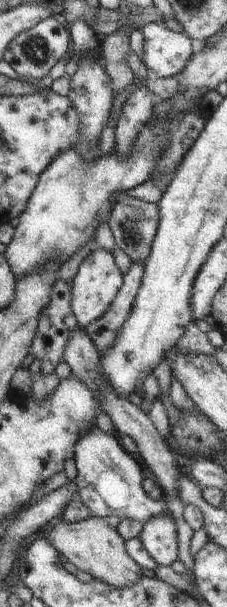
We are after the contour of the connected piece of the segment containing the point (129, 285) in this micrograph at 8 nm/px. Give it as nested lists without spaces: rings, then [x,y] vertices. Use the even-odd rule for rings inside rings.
[[[132,263],[127,274],[123,274],[123,284],[107,312],[83,329],[97,347],[100,358],[115,344],[117,333],[129,318],[143,277],[143,263]]]

